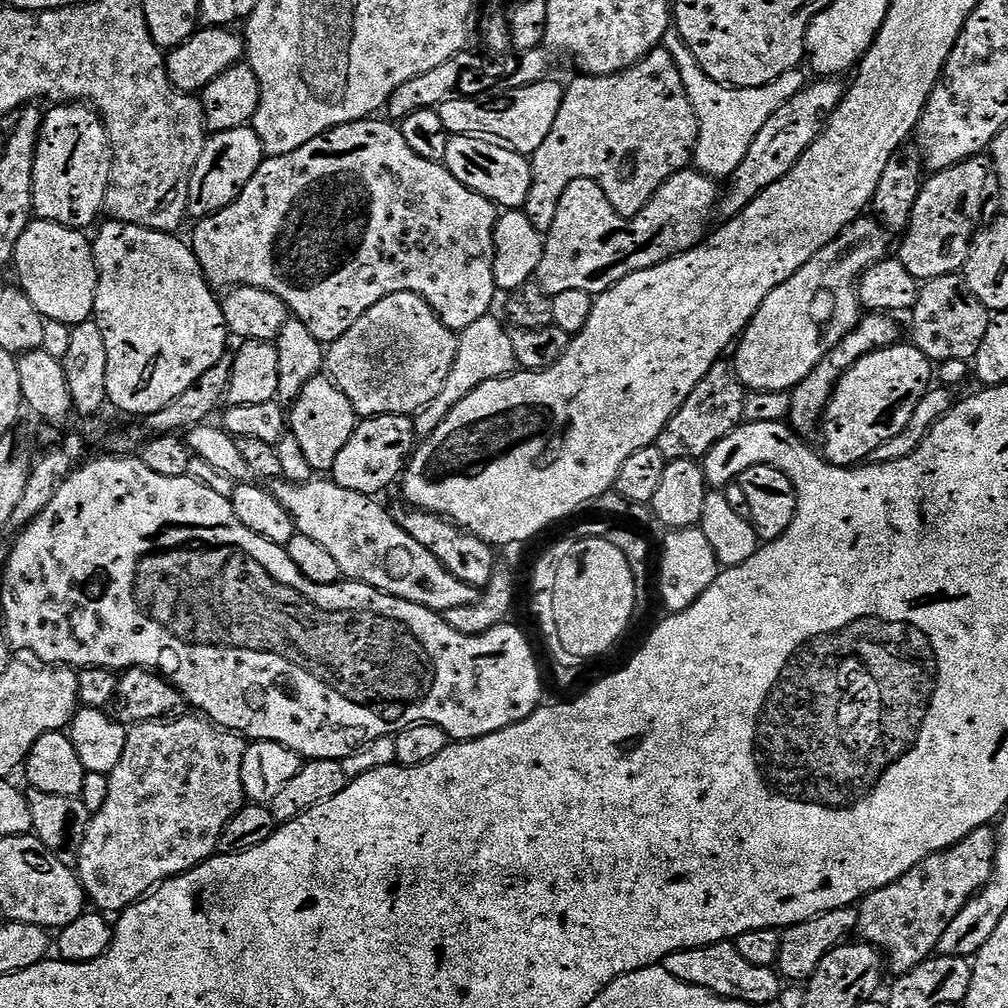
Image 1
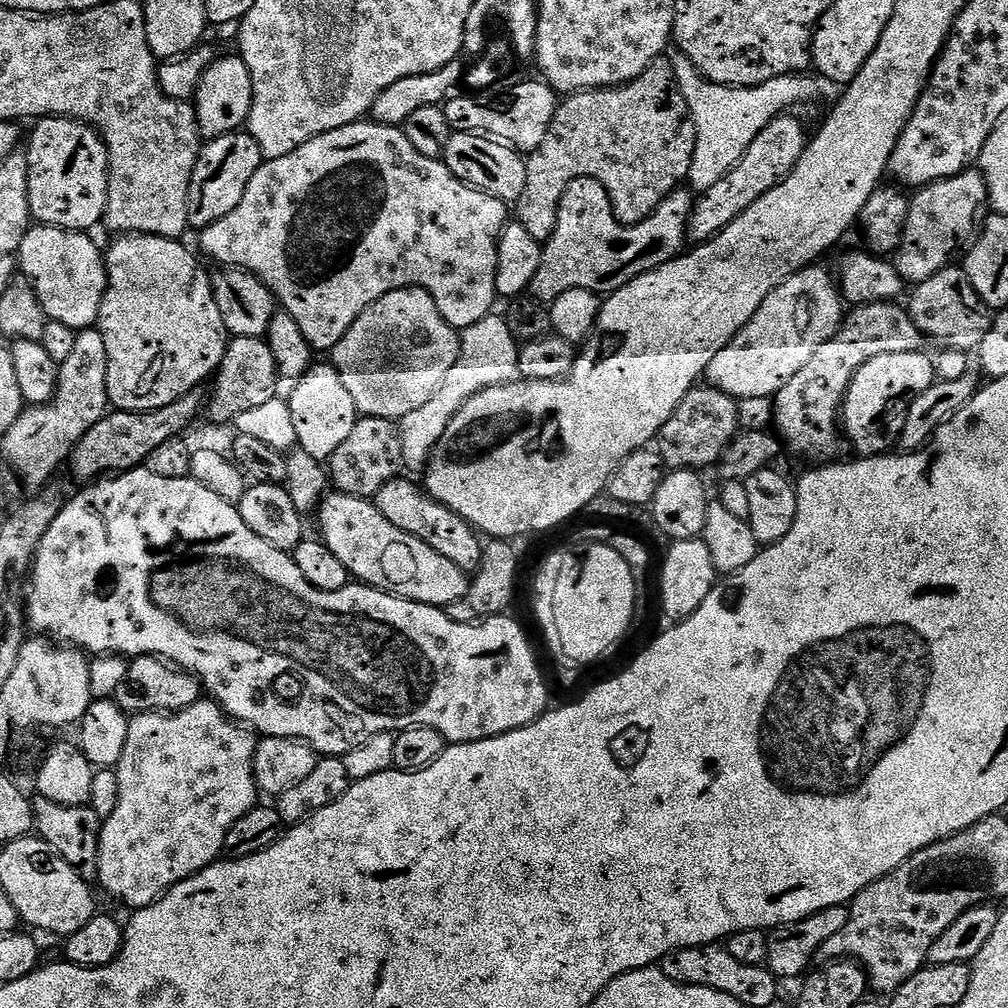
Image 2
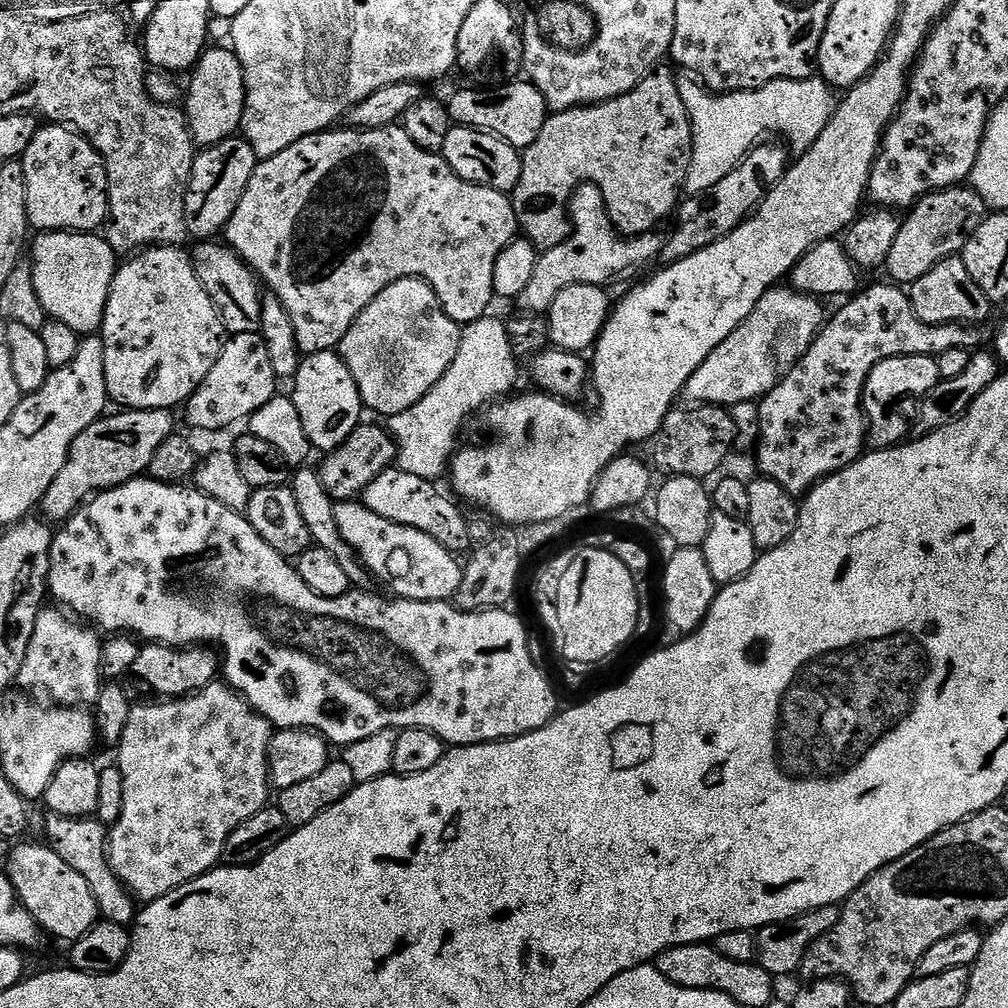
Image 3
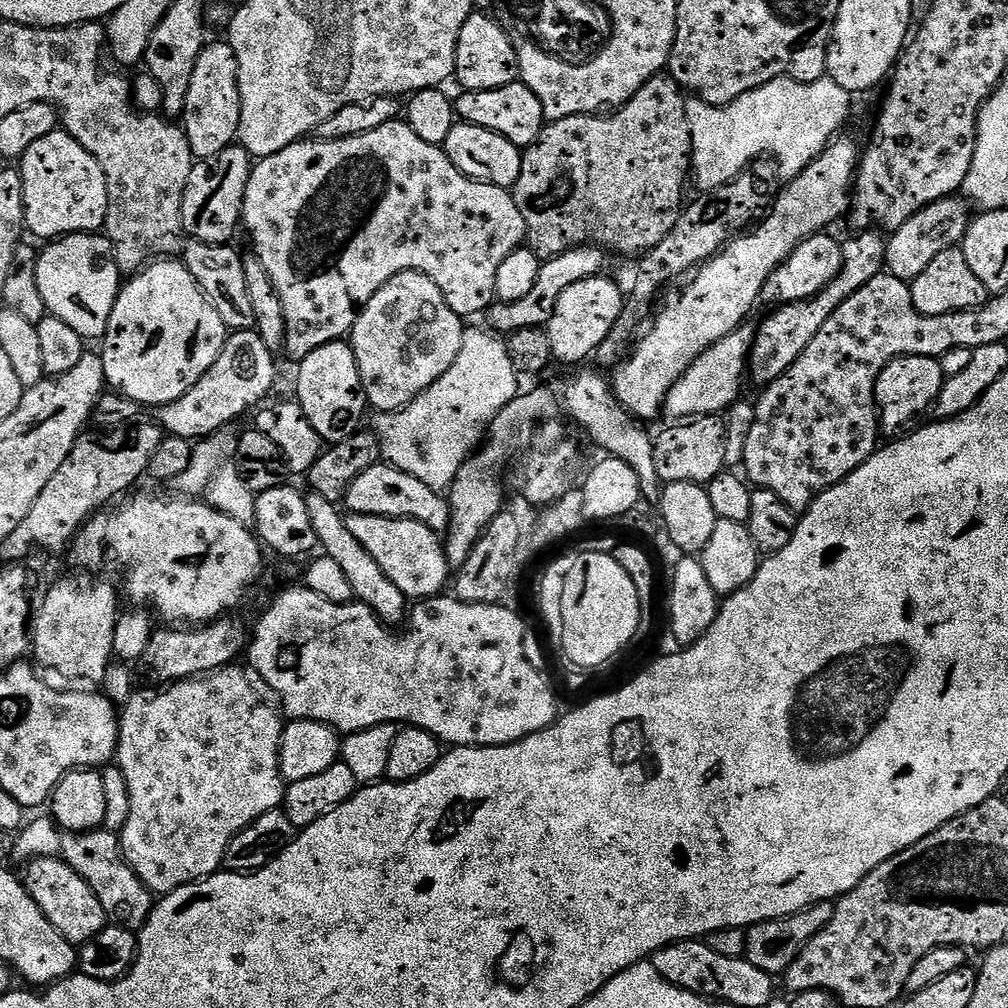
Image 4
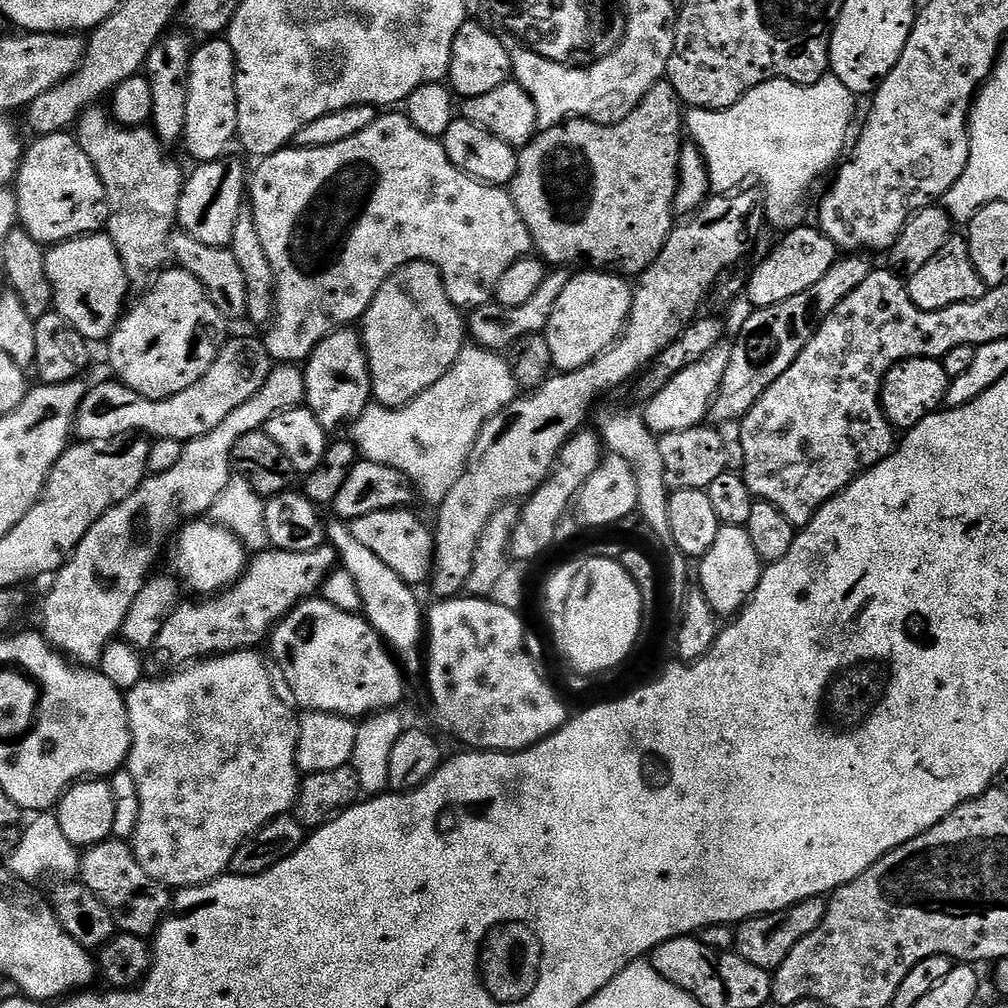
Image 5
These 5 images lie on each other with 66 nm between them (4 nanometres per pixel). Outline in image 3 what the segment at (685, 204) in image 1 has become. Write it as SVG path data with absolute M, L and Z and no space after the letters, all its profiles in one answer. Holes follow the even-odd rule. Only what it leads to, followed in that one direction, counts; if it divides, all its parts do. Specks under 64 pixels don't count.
M581 184L575 192L572 193L572 201L568 203L568 211L570 213L570 231L568 237L558 246L554 246L549 252L543 253L537 259L534 266L534 278L530 278L530 283L526 285L526 290L522 290L522 294L517 296L514 304L520 308L519 311L524 314L546 314L550 310L550 306L554 302L554 298L558 298L558 294L562 294L562 290L566 290L566 286L571 284L585 284L586 286L598 286L605 290L611 289L611 284L620 284L623 280L635 281L639 272L647 273L653 267L652 260L661 257L664 250L665 237L659 231L647 232L641 236L626 236L616 231L612 227L612 219L608 216L608 211L604 205L602 194L598 190L598 186L593 184Z

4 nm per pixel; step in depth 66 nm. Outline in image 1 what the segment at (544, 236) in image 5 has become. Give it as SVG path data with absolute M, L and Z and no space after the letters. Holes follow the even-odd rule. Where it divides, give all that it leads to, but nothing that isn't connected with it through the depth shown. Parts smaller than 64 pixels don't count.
M663 46L654 49L634 66L609 76L577 75L577 80L565 87L562 110L554 118L554 127L546 134L546 142L532 153L532 181L524 211L534 222L534 230L547 234L556 217L562 190L578 178L590 178L602 186L610 206L619 216L639 216L646 202L674 174L685 171L693 163L696 143L700 133L700 119L694 114L694 106L682 86L682 74L678 74L678 62Z

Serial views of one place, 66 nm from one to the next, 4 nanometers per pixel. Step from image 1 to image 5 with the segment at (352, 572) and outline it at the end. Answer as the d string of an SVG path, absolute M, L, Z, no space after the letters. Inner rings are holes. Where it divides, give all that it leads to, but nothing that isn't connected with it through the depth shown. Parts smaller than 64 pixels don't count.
M392 508L389 512L371 512L362 518L351 521L350 524L354 538L370 550L370 554L378 554L398 578L402 578L407 584L420 586L432 575L432 545L434 532L428 528L412 513L412 510Z

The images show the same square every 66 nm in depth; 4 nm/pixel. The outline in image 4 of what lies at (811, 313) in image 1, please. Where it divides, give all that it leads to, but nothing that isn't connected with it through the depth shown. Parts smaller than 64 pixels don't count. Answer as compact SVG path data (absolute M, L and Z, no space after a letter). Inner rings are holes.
M741 326L706 349L668 391L662 409L663 415L668 415L669 421L683 422L697 416L715 416L723 413L723 408L730 407L739 398L744 380L746 384L748 354L752 351L753 335L751 327L748 329L748 326Z

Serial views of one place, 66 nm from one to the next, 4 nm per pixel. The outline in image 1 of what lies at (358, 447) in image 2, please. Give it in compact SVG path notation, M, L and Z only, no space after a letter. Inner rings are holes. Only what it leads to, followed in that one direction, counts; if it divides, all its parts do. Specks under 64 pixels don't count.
M382 414L363 417L357 423L354 434L350 434L346 446L342 446L338 458L334 458L330 479L333 484L342 486L342 490L379 497L379 492L386 491L395 480L397 483L401 479L417 444L416 422L412 416Z

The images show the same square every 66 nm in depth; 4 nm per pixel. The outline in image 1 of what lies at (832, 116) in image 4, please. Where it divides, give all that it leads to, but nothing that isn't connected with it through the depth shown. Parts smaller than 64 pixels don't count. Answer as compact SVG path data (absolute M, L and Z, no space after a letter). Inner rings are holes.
M674 26L669 27L662 46L672 55L674 62L678 62L678 74L682 74L682 86L686 86L686 94L694 106L694 114L700 119L695 163L716 164L715 175L721 176L720 178L732 175L732 171L742 162L742 158L746 158L750 142L758 138L758 130L766 126L766 118L770 118L770 114L774 114L778 106L794 98L794 94L802 91L806 83L803 71L797 70L782 74L782 78L761 88L730 88L726 84L714 82L714 78L710 78L706 70L698 66L698 58L690 54L690 50L684 45L684 39L680 36L680 31Z

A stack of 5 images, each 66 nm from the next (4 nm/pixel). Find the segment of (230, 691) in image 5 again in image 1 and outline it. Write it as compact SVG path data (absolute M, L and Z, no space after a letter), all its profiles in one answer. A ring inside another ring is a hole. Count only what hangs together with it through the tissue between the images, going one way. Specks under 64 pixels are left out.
M181 714L172 719L151 720L128 728L126 750L108 776L110 794L106 806L92 817L78 853L78 875L87 899L105 914L119 914L165 880L197 868L217 855L220 839L234 814L246 803L242 784L245 737L220 728L200 714Z

